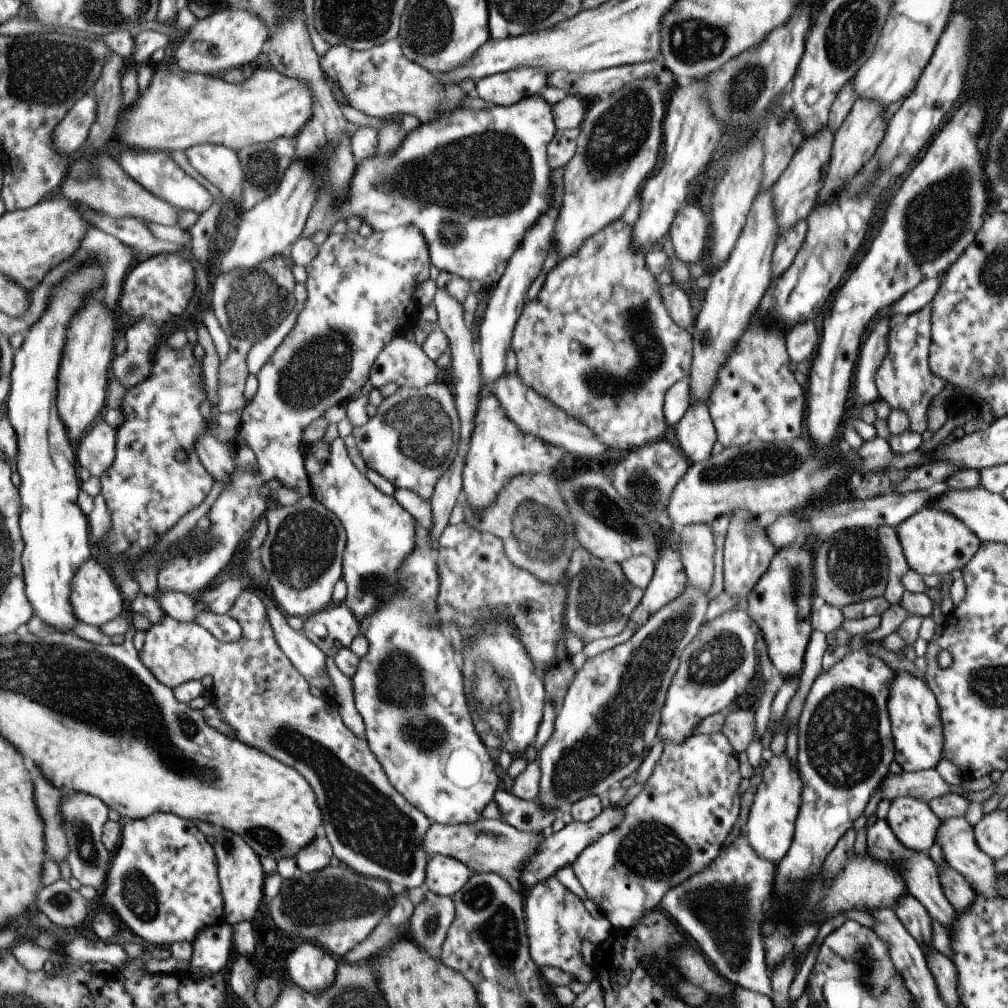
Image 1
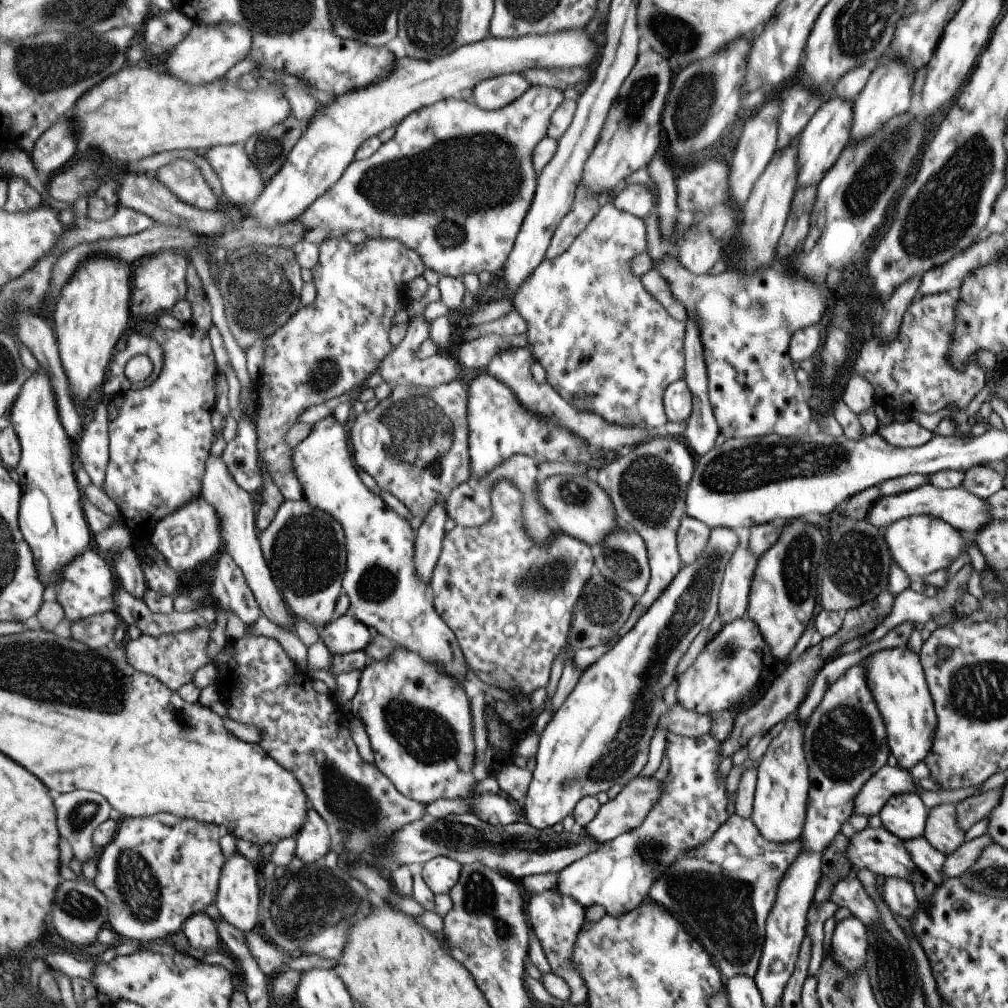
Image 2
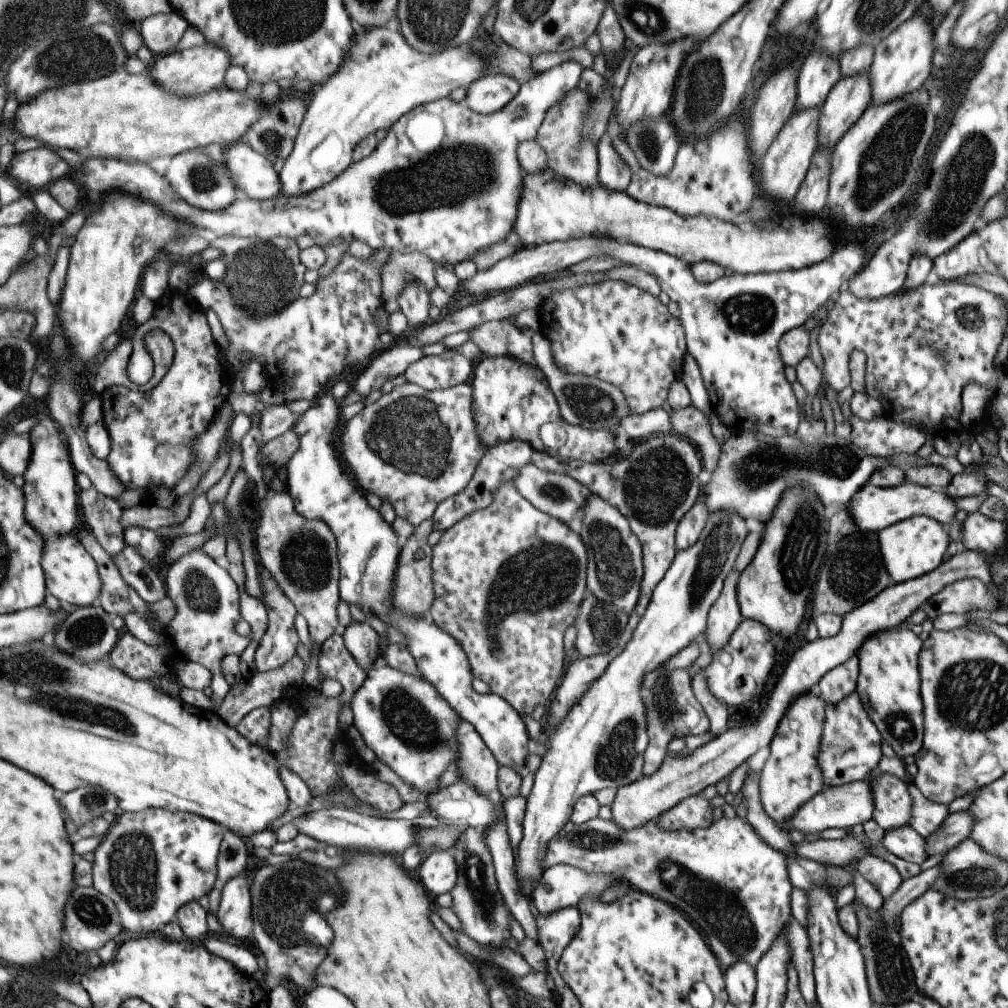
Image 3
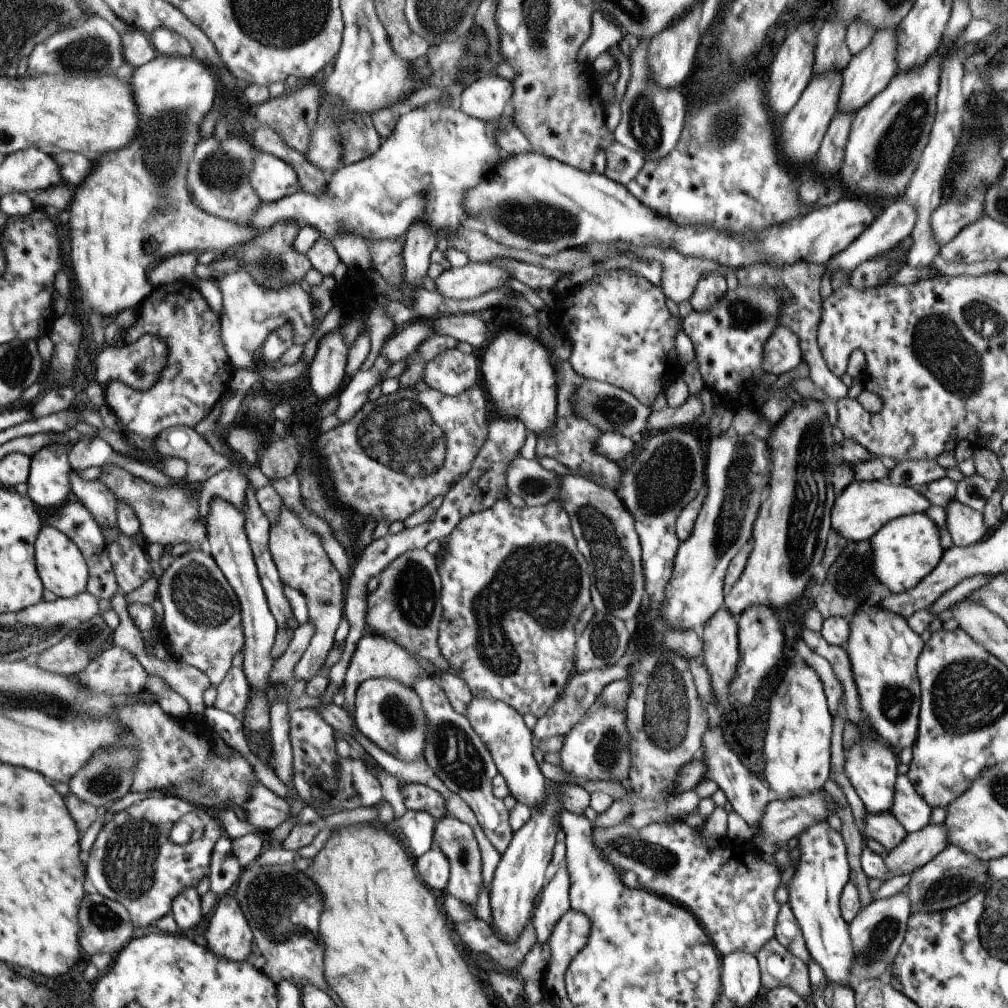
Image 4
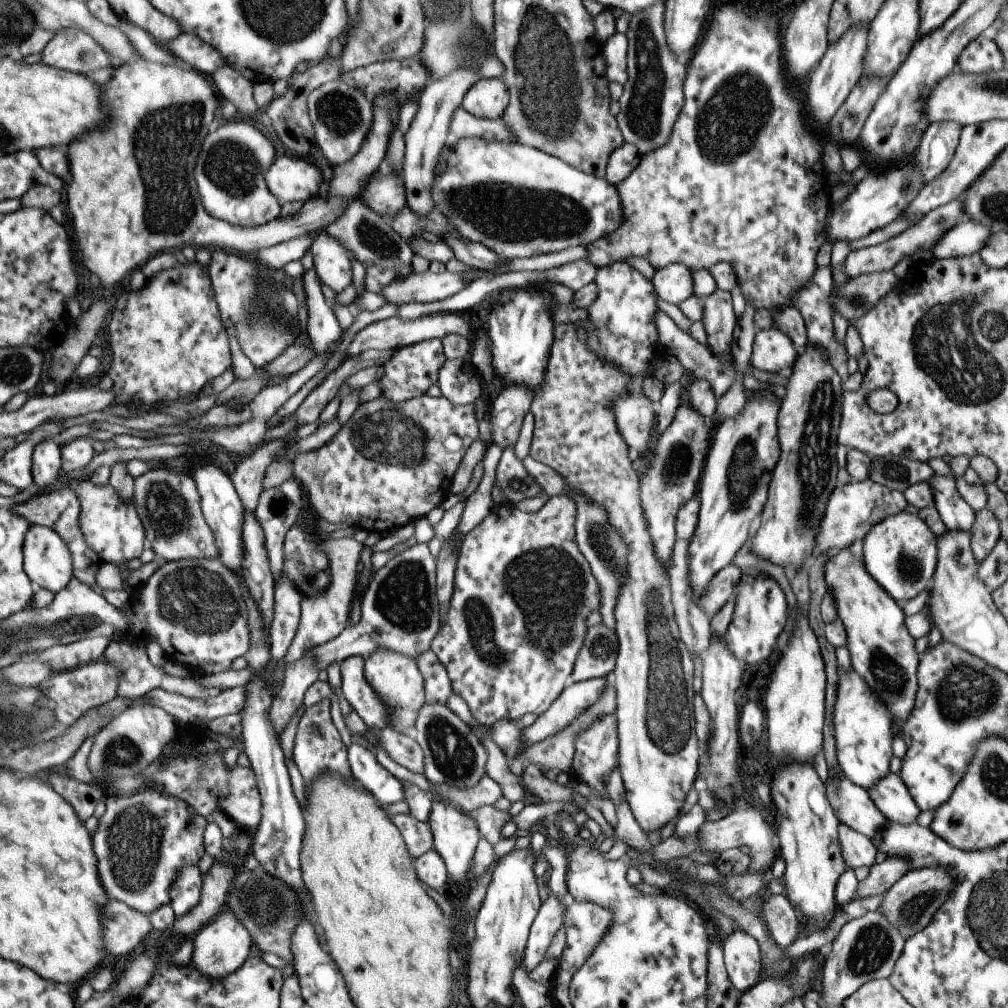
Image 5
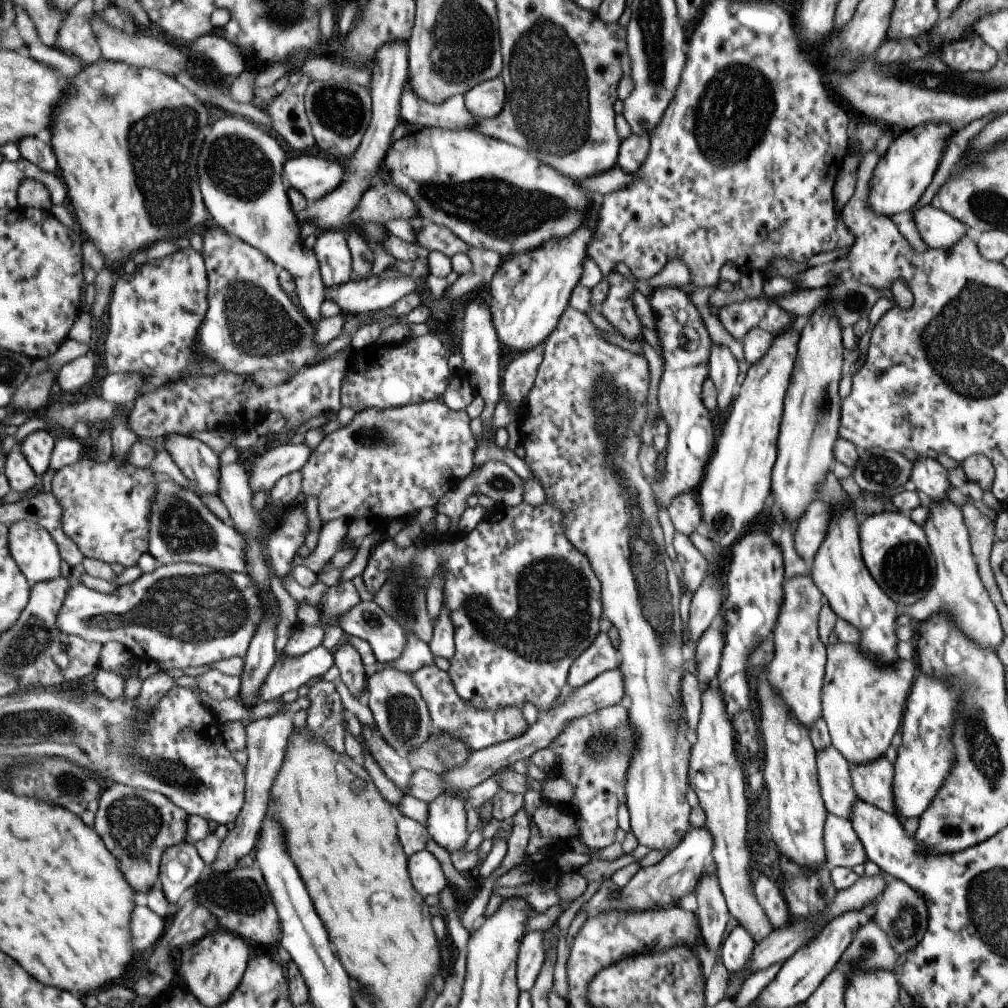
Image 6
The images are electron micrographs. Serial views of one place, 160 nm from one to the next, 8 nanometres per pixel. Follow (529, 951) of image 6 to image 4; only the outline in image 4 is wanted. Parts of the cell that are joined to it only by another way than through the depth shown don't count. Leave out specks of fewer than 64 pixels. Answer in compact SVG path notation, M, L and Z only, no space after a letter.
M560 864L552 880L537 896L533 917L530 920L537 942L545 943L555 923L569 910L568 888L568 872L563 864Z

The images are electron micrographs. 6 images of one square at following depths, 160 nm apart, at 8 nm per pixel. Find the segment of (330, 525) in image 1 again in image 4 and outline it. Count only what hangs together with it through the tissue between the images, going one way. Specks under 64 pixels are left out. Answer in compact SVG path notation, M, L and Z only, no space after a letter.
M284 504L280 521L271 526L270 549L277 563L280 576L294 589L302 592L307 599L310 620L315 625L316 633L294 670L294 680L309 682L319 675L331 649L335 646L335 632L345 618L345 588L343 576L327 554L325 540L318 532L309 527Z

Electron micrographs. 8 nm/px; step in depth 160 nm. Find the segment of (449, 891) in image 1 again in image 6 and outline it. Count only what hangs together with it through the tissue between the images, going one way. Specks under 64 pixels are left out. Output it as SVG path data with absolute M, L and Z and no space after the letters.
M423 849L416 852L410 857L409 872L412 881L414 882L414 887L425 897L429 894L437 896L441 894L442 890L449 885L449 880L444 873L442 862L433 854L430 849Z

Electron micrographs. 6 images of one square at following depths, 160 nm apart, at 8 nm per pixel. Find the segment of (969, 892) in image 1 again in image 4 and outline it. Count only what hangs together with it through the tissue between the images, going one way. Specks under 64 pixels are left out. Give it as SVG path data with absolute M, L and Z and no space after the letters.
M887 811L882 813L865 813L863 818L863 836L872 838L883 846L887 852L903 840L906 830Z

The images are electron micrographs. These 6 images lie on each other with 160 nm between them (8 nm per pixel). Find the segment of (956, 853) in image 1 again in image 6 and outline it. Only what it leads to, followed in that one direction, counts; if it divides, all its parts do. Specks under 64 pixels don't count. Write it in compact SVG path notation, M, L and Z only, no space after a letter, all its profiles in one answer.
M884 755L861 764L853 761L846 763L856 798L880 808L887 814L895 815L891 792L893 769Z

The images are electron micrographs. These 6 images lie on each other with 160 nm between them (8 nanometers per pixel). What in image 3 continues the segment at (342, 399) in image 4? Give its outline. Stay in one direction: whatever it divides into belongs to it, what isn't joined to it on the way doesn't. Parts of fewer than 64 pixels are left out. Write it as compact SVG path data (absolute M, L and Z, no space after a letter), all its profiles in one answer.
M397 344L393 348L386 348L381 355L373 358L369 367L360 374L354 390L364 397L375 390L382 391L382 387L389 380L405 375L411 364L424 357L423 350L411 344Z

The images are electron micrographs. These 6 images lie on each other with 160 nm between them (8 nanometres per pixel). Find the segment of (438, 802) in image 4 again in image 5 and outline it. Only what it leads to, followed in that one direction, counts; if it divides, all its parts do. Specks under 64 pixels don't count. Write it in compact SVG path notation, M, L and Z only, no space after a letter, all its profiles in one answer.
M352 742L348 748L348 755L353 776L383 805L405 799L403 782L377 762L374 751Z

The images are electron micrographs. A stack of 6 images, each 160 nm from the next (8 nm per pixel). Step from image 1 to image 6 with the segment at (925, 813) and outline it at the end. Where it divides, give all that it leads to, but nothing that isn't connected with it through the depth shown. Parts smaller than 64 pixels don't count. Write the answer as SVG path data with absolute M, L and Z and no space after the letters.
M837 641L826 645L822 693L820 698L820 717L825 721L830 744L833 745L846 761L864 763L884 754L894 734L899 730L910 686L917 673L914 660L897 659L892 665L879 666L873 662L858 644Z

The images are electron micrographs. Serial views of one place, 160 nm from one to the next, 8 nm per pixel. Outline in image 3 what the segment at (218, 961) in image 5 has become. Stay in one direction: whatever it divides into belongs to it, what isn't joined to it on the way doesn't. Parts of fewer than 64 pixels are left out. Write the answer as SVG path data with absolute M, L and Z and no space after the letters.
M245 876L229 880L221 892L220 907L216 916L225 926L227 934L245 940L254 934L254 895Z

